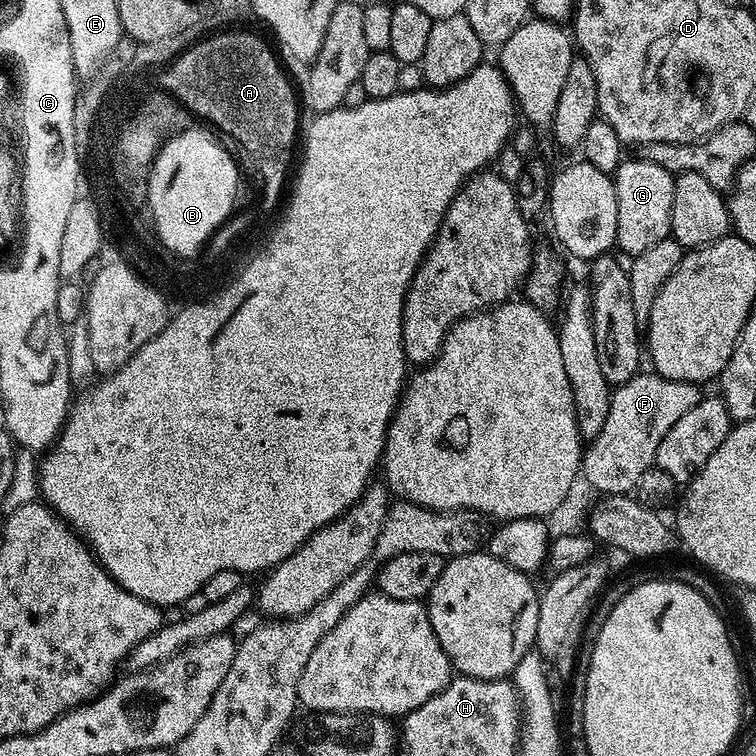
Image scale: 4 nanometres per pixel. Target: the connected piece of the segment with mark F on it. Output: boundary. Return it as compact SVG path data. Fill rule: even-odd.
M641 370L634 378L630 378L630 382L613 387L610 414L606 414L602 434L595 436L584 449L583 479L588 479L589 486L597 488L600 494L623 496L631 493L640 482L643 472L657 463L662 438L670 434L670 430L676 427L677 422L682 420L687 412L694 410L694 406L700 399L702 399L701 385L671 380L665 376L659 376L655 370Z

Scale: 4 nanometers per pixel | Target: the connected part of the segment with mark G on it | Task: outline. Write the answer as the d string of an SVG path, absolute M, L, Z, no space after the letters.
M621 159L614 173L618 200L618 224L615 247L629 252L634 258L640 252L650 250L658 242L669 239L672 230L674 206L674 182L676 176L652 160Z

